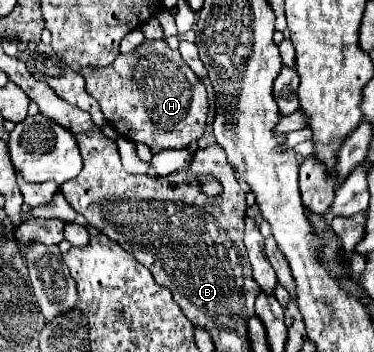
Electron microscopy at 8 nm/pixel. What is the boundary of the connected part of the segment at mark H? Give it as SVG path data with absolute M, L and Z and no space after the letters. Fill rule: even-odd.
M165 39L143 41L133 53L119 55L105 69L83 69L81 75L87 81L87 93L95 97L107 121L127 139L139 141L151 147L153 153L163 149L185 149L191 141L205 135L205 121L209 115L209 99L203 81L181 59L181 53L171 49Z

